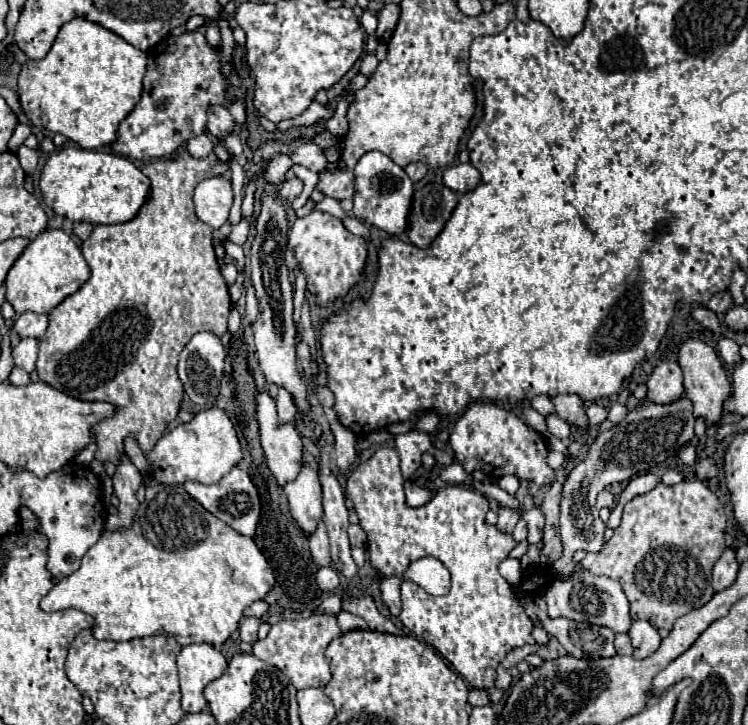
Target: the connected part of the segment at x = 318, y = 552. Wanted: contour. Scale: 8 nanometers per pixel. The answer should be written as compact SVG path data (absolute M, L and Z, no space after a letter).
M319 522L317 532L311 536L311 540L309 540L309 550L311 550L311 556L313 556L315 564L317 564L317 568L331 566L329 540L327 540L327 532L325 532L325 524L323 524L323 522Z

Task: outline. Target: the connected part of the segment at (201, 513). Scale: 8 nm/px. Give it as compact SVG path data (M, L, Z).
M155 484L147 488L143 512L137 512L129 528L105 530L95 546L87 550L81 568L57 582L41 600L43 612L77 608L95 618L91 628L97 640L125 642L155 634L173 636L181 646L207 642L221 648L223 642L237 630L243 610L255 600L263 600L273 588L273 570L261 550L247 536L237 534L231 526L211 516L197 504L185 488Z

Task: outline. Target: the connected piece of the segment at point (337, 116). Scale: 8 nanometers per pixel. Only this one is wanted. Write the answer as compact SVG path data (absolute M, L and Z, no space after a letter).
M343 98L335 110L335 114L331 116L331 120L327 122L327 130L333 134L333 136L343 136L345 130L347 130L347 120L345 120L345 112L347 112L347 106L349 102Z

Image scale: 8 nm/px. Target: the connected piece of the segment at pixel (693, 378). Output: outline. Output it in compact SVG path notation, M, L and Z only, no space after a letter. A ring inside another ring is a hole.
M689 338L679 346L677 358L679 358L679 366L685 376L685 394L693 400L695 416L703 416L707 424L717 422L723 416L723 400L731 392L731 384L725 376L725 370L721 366L717 352L709 344L705 344L703 340Z

